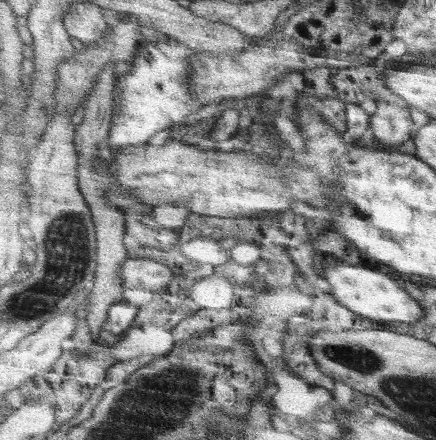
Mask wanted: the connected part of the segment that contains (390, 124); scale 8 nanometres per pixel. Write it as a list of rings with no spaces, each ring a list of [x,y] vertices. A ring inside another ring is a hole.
[[[382,100],[378,111],[371,116],[375,137],[387,149],[398,149],[408,139],[414,138],[416,121],[412,119],[409,107]]]

